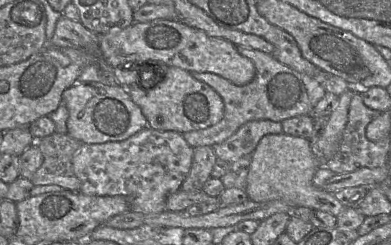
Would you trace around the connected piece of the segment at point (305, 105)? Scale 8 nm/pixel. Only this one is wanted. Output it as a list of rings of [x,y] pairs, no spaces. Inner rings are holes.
[[[236,46],[236,48],[241,55],[249,58],[255,65],[255,77],[248,84],[238,86],[214,73],[191,72],[194,78],[212,87],[224,102],[224,116],[218,123],[208,128],[182,134],[192,148],[220,144],[249,121],[271,120],[282,122],[287,118],[311,115],[312,113],[313,106],[309,101],[301,73],[282,64],[271,54],[243,46]]]

